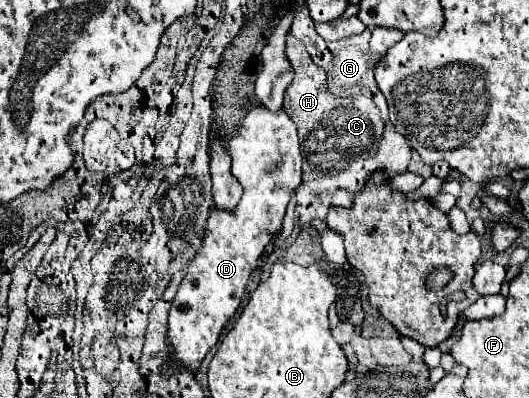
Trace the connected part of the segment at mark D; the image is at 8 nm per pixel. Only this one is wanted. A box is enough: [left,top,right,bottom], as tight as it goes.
[161,107,303,375]

